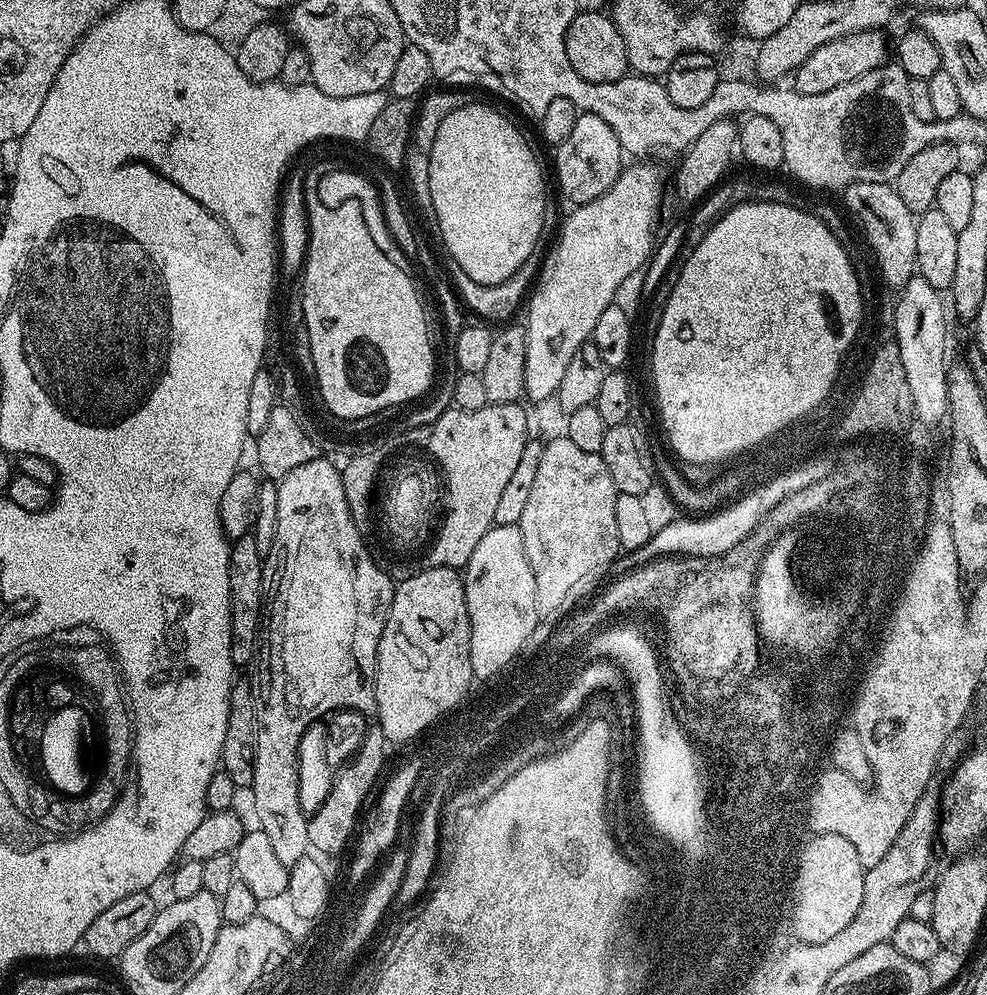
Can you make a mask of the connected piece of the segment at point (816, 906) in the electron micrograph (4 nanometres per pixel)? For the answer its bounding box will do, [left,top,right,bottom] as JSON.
[790,834,866,944]

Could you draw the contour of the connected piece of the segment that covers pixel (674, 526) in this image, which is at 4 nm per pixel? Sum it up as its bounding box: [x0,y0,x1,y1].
[610,461,828,578]

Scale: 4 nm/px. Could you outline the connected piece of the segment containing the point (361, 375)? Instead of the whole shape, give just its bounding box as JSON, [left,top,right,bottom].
[300,197,438,420]

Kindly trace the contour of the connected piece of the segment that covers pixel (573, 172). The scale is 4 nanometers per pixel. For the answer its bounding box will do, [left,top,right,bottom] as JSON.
[555,112,622,205]

